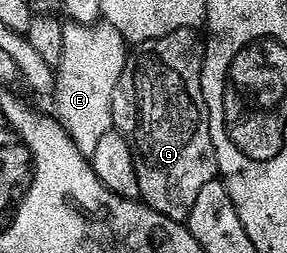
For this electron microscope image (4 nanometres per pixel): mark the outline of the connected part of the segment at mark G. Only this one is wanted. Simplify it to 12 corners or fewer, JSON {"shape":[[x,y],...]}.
{"shape":[[205,41],[138,42],[113,87],[139,197],[186,222],[219,171]]}

